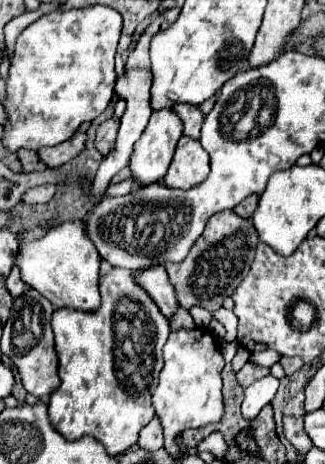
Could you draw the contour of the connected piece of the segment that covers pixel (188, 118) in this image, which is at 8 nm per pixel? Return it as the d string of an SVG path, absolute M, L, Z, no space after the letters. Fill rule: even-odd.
M180 103L178 107L174 105L174 111L180 115L180 119L184 123L184 135L188 135L192 139L198 139L200 137L200 127L204 123L202 111L194 105L188 105L188 103Z

